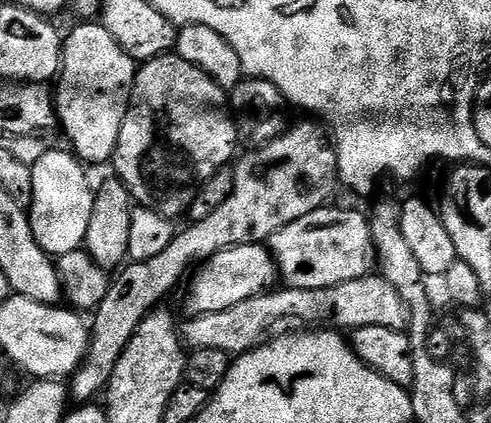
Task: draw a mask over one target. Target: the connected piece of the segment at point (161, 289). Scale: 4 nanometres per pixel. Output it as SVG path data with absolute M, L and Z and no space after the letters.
M304 120L308 121L289 124L282 135L261 149L245 152L245 157L235 162L230 199L210 219L191 222L189 229L181 228L177 232L166 251L154 255L154 259L125 264L111 278L106 299L102 299L94 311L96 318L90 321L88 353L70 378L73 402L95 402L107 390L110 375L114 375L114 367L138 327L149 313L165 304L164 300L175 291L191 265L199 266L223 249L266 243L274 231L290 227L294 219L302 219L302 215L310 215L310 211L323 209L331 202L328 200L338 190L340 176L336 146L330 140L329 130L319 120Z

